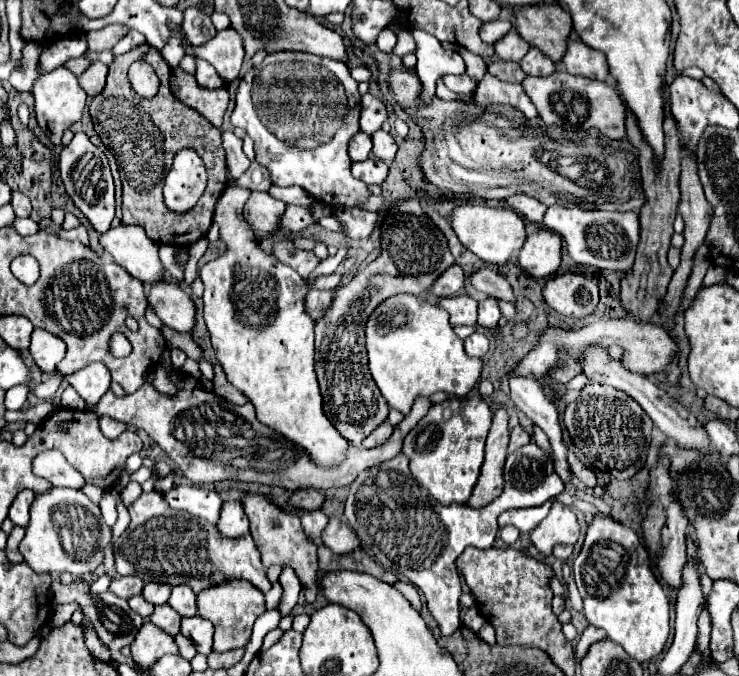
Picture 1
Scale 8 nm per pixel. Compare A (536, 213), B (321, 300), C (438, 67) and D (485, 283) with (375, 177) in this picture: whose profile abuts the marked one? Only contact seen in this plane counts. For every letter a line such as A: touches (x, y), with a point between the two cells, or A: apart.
A: apart
B: apart
C: apart
D: apart

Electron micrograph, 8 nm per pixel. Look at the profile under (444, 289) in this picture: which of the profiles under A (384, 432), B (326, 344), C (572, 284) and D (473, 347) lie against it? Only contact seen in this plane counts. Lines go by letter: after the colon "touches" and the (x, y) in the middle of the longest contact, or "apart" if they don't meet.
A: apart
B: touches (438, 277)
C: apart
D: apart

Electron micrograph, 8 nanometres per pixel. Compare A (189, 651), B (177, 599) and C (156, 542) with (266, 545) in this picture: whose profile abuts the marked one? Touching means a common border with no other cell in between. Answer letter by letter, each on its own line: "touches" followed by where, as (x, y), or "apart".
A: apart
B: apart
C: touches (251, 535)

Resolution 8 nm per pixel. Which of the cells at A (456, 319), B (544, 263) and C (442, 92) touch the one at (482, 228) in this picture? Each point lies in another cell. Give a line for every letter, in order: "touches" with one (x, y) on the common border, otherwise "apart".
A: apart
B: touches (522, 245)
C: apart

